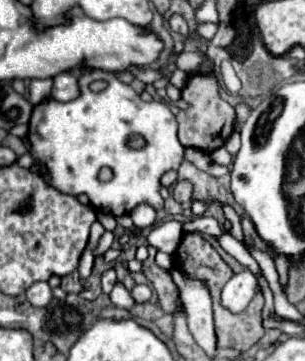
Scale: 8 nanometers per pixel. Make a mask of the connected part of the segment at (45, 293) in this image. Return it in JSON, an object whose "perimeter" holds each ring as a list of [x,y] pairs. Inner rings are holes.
{"perimeter":[[[35,282],[29,290],[27,290],[27,300],[37,306],[37,308],[43,308],[51,302],[53,294],[51,294],[51,286],[47,282]]]}

